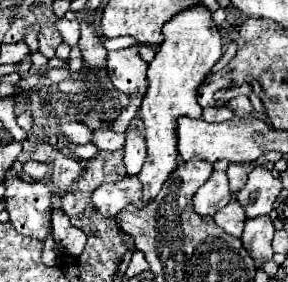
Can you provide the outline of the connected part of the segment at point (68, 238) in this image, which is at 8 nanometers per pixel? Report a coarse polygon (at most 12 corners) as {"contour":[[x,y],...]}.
{"contour":[[60,210],[52,214],[54,240],[68,256],[82,254],[86,236]]}

